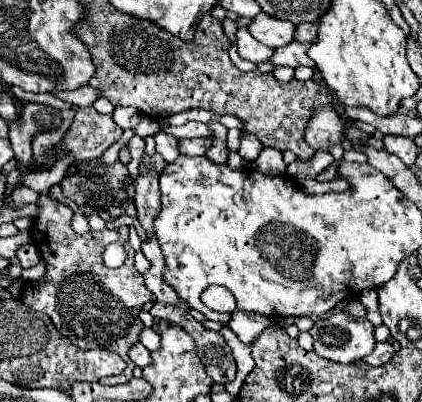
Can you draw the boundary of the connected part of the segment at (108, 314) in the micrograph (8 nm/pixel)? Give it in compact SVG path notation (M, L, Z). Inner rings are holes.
M40 195L36 201L38 213L32 217L30 235L34 245L38 247L44 263L46 273L38 281L26 281L22 285L20 299L30 309L44 311L60 335L68 335L74 345L80 349L110 349L118 353L126 361L126 369L120 375L102 377L102 385L120 385L132 379L134 363L128 357L128 351L140 339L140 329L144 323L140 321L138 313L144 303L154 301L152 293L148 293L144 285L144 275L134 267L134 249L128 243L130 227L120 229L106 229L106 231L88 231L84 237L76 237L70 229L72 209L50 195ZM118 241L126 247L128 259L120 269L108 269L102 263L102 251L108 243Z

